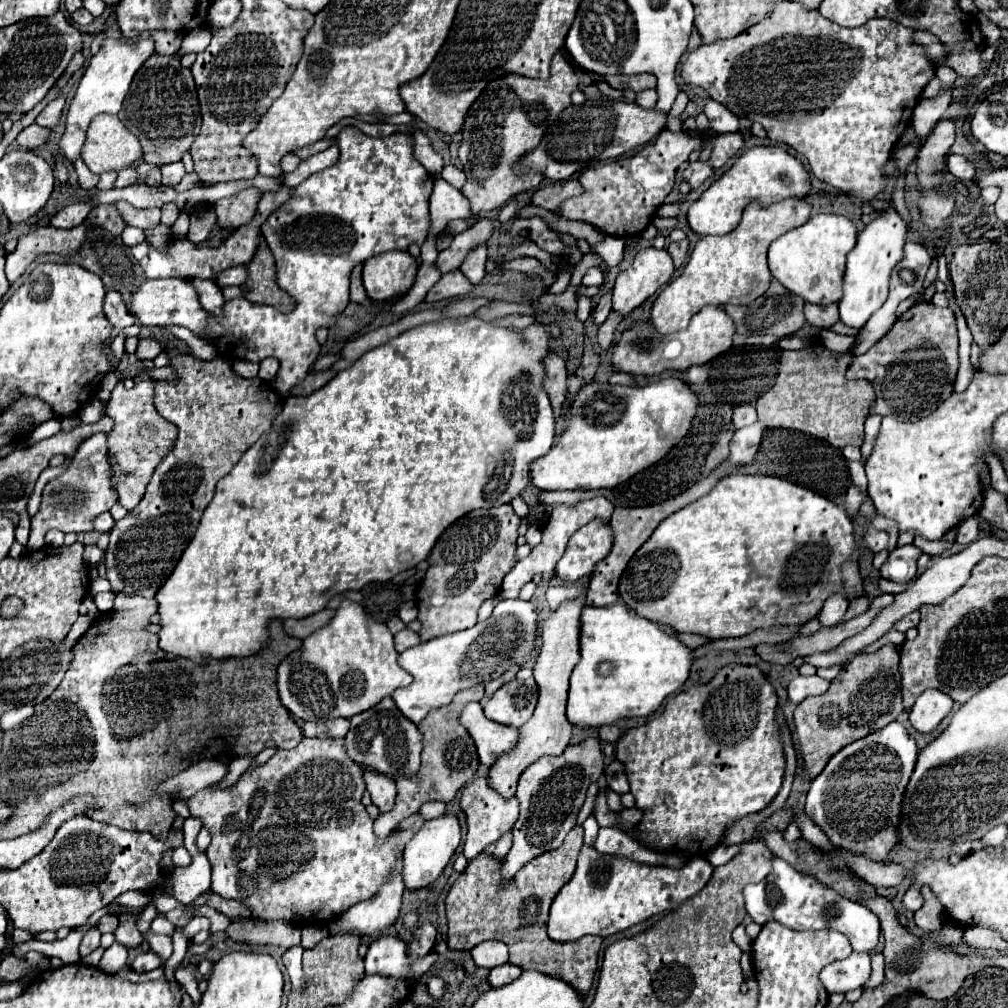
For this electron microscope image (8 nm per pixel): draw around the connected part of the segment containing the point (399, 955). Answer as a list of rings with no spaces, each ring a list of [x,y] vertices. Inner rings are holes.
[[[383,934],[381,938],[373,940],[369,946],[369,952],[365,956],[365,972],[379,974],[379,976],[391,976],[397,980],[419,982],[423,972],[427,972],[435,964],[435,960],[437,956],[429,954],[421,960],[409,962],[405,942],[399,936]]]

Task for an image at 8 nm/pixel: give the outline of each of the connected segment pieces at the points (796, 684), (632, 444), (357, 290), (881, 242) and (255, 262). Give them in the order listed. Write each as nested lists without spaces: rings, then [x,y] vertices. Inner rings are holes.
[[[817,674],[815,676],[797,676],[789,682],[787,686],[787,692],[789,692],[789,702],[793,702],[795,706],[801,704],[807,696],[813,696],[813,694],[823,694],[825,690],[829,688],[829,682],[819,678]]]
[[[663,378],[647,386],[583,384],[573,396],[567,430],[557,436],[547,456],[531,462],[531,482],[547,492],[615,488],[659,462],[689,432],[695,408],[697,396],[679,378]]]
[[[357,264],[357,266],[355,266],[355,270],[353,270],[351,300],[353,300],[353,302],[363,302],[363,304],[369,304],[367,294],[365,294],[365,288],[363,288],[363,284],[361,284],[361,264]]]
[[[889,208],[883,216],[873,220],[857,238],[857,246],[847,256],[847,268],[843,276],[843,298],[839,300],[841,322],[851,328],[863,328],[873,312],[877,312],[887,300],[889,274],[903,256],[907,224],[901,216]]]
[[[259,236],[259,246],[255,258],[247,264],[247,280],[241,286],[243,296],[257,304],[269,304],[279,312],[293,310],[293,300],[279,290],[275,282],[275,260],[265,244],[265,266],[263,266],[263,236]]]

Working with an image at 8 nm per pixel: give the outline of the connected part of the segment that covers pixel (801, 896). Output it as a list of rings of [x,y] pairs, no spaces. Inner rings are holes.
[[[775,858],[773,872],[759,884],[747,886],[743,890],[745,910],[757,924],[779,922],[791,930],[823,930],[831,928],[845,934],[857,952],[871,952],[879,940],[879,918],[859,902],[843,898],[833,888],[817,882],[813,874],[803,874],[795,870],[781,858]]]

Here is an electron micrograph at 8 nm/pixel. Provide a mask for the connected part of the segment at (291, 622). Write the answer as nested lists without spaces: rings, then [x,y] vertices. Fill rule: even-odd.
[[[321,610],[321,612],[317,612],[317,614],[311,614],[311,616],[307,616],[307,618],[299,618],[299,620],[295,620],[295,618],[287,618],[287,620],[283,620],[283,628],[285,628],[285,632],[289,634],[289,636],[295,636],[295,638],[307,638],[313,630],[317,630],[317,628],[321,628],[323,624],[327,624],[329,620],[331,620],[331,614],[333,610]]]

